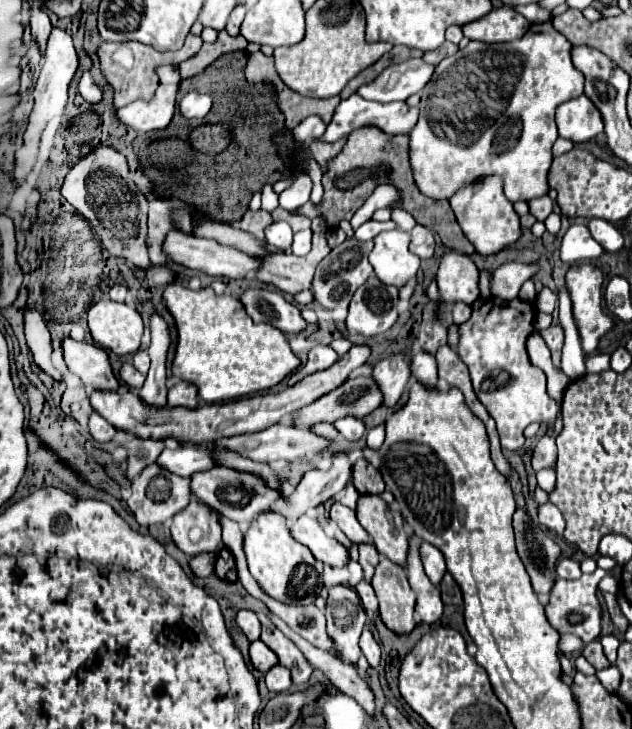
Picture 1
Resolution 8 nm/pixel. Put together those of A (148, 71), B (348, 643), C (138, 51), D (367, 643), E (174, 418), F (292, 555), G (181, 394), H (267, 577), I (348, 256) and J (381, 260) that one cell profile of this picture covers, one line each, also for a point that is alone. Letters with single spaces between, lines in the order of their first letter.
A C
B
D
E
F H
G
I
J

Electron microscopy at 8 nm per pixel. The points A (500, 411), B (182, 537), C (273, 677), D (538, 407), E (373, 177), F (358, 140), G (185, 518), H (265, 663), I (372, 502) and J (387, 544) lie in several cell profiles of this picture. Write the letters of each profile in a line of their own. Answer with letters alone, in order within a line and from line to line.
A D
B G
C
E F
H
I J

